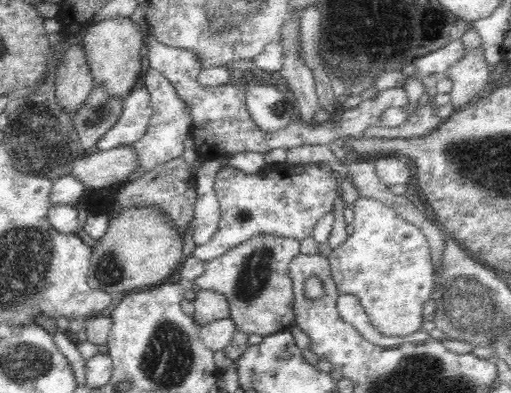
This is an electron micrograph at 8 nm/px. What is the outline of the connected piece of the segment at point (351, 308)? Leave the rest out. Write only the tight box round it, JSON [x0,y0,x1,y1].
[337,294,434,346]

